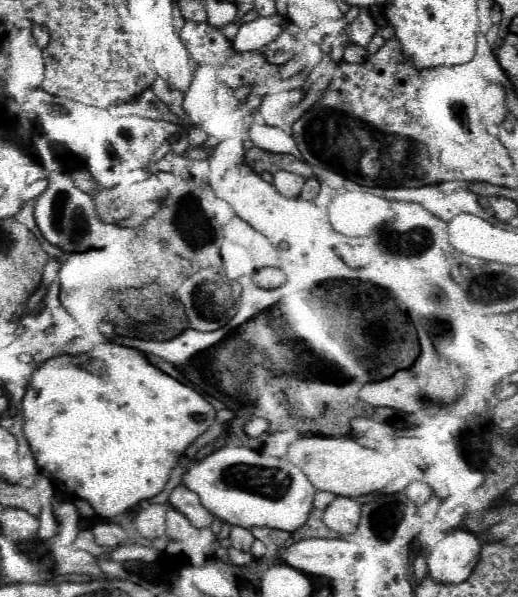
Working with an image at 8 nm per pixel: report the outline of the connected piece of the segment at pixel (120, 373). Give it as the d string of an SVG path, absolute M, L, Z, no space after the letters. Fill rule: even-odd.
M105 342L105 344L97 344L87 354L79 354L79 356L59 354L59 356L49 358L47 362L43 362L33 372L29 388L27 388L25 396L23 396L23 420L25 420L23 422L23 434L29 440L29 446L33 450L33 456L35 456L35 462L39 466L39 470L45 475L49 474L51 478L63 482L69 492L72 492L72 495L87 500L101 518L113 520L115 516L119 516L125 510L129 510L135 504L139 504L141 500L149 500L149 498L157 496L165 488L171 470L177 466L177 462L185 454L187 446L193 440L197 440L215 422L215 408L199 392L195 392L191 386L185 386L179 380L175 380L169 374L165 374L159 368L155 368L147 360L147 356L143 352L139 352L135 348L127 348L127 346L115 344L115 342Z

